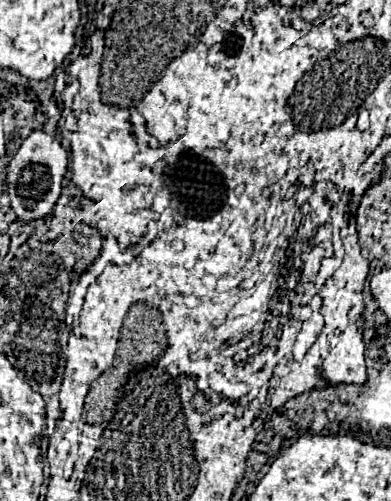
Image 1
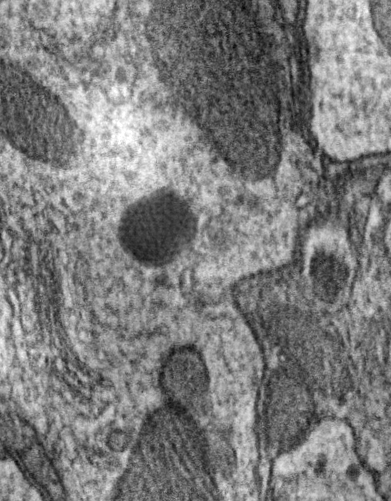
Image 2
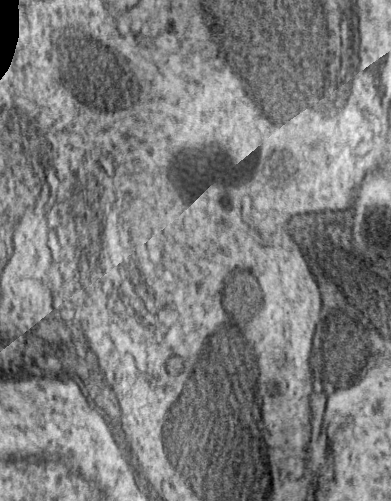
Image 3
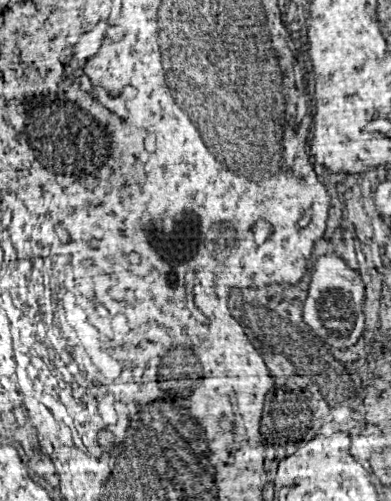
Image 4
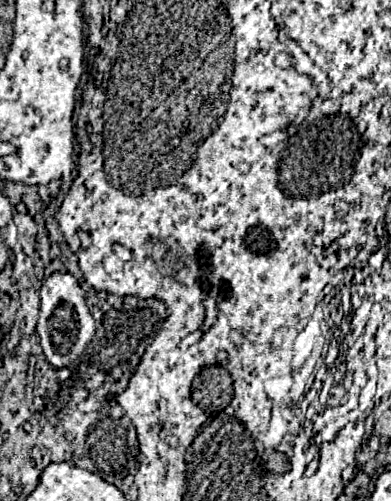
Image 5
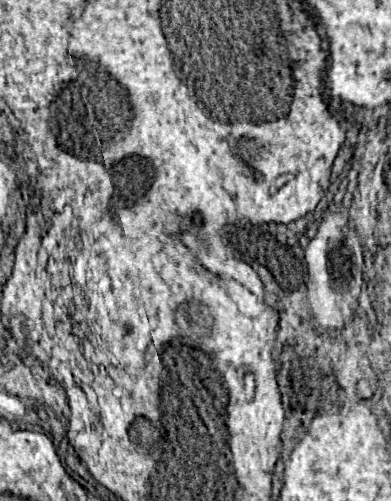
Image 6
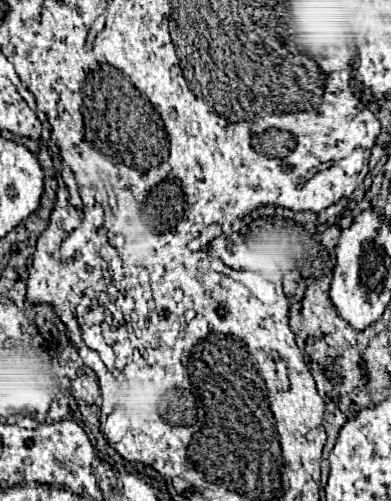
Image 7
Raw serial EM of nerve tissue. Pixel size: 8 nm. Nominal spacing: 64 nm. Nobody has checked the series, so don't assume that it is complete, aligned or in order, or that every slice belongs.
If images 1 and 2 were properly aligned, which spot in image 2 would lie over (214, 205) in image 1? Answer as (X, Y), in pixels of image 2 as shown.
(130, 243)

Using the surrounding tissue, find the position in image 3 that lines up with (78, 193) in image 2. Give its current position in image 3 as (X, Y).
(125, 133)

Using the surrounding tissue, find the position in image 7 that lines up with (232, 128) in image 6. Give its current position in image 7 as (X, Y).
(253, 124)

